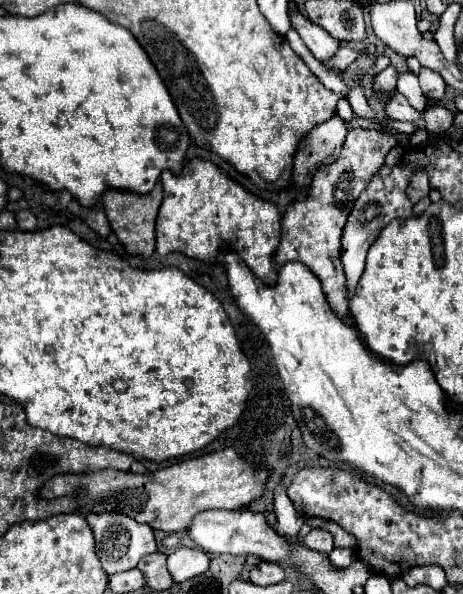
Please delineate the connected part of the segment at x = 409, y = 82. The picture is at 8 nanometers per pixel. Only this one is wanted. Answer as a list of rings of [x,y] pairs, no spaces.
[[[404,72],[404,74],[398,74],[398,84],[396,84],[396,90],[402,92],[410,106],[418,112],[422,112],[426,108],[426,96],[418,84],[418,78],[412,74],[412,72]]]

